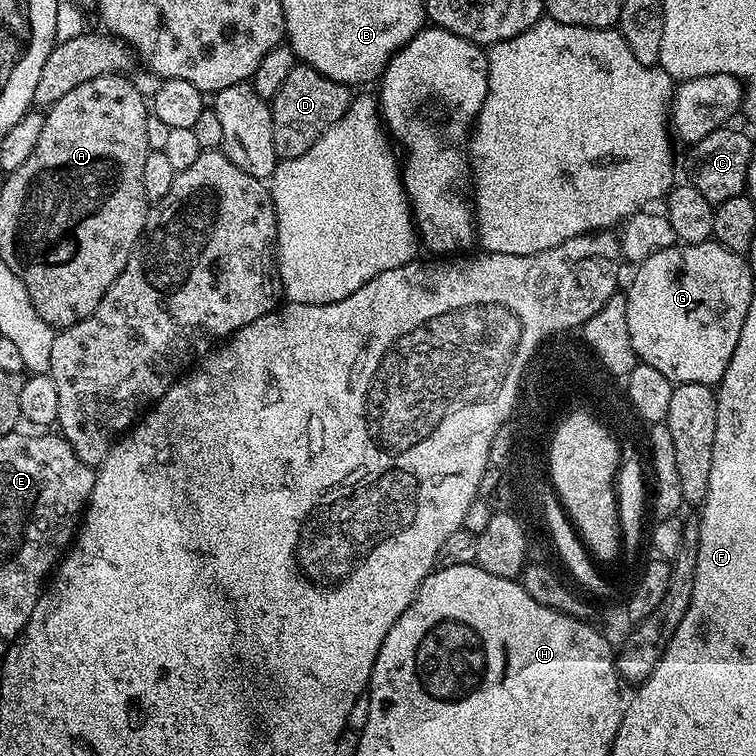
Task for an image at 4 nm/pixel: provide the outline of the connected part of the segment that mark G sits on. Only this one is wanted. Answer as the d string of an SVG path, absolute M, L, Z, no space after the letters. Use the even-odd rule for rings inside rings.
M677 242L670 248L660 249L654 254L650 254L649 257L638 264L635 270L637 270L636 277L633 278L632 285L626 289L628 297L626 324L630 326L630 344L634 346L637 361L646 366L654 366L654 370L666 374L666 378L672 381L673 385L689 384L690 382L719 385L720 379L726 374L726 366L730 366L730 358L738 346L738 338L742 334L742 322L746 322L746 310L750 310L750 298L754 295L754 288L752 288L754 273L749 270L747 259L741 253L726 250L715 242L707 244L682 244Z

